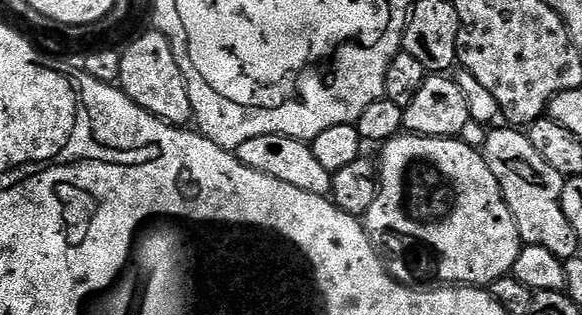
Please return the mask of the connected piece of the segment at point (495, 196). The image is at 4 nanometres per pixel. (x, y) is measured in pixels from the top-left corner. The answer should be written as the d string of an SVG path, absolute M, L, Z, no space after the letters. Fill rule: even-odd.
M400 133L394 139L388 139L382 144L383 156L377 159L377 184L376 199L368 209L366 215L371 218L371 223L391 223L391 227L399 227L399 231L407 231L407 235L419 235L419 239L427 239L427 243L435 243L439 251L443 251L443 275L447 275L447 285L466 285L480 289L490 288L493 281L512 274L515 262L521 250L521 240L517 221L513 221L513 213L501 193L498 181L493 177L486 159L478 150L475 151L459 137L446 135L415 135L412 133Z

